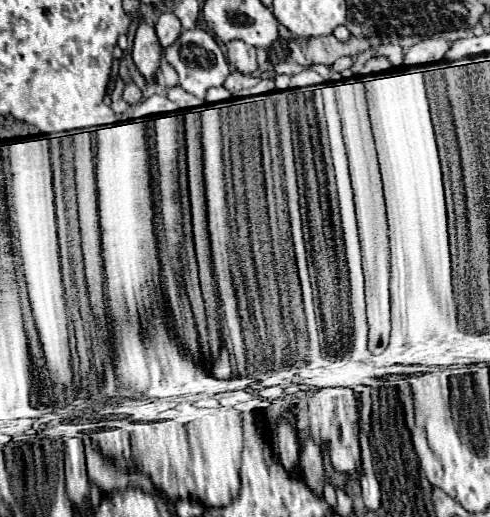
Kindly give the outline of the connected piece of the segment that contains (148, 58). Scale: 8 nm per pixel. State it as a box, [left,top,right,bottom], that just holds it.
[133,22,161,82]

